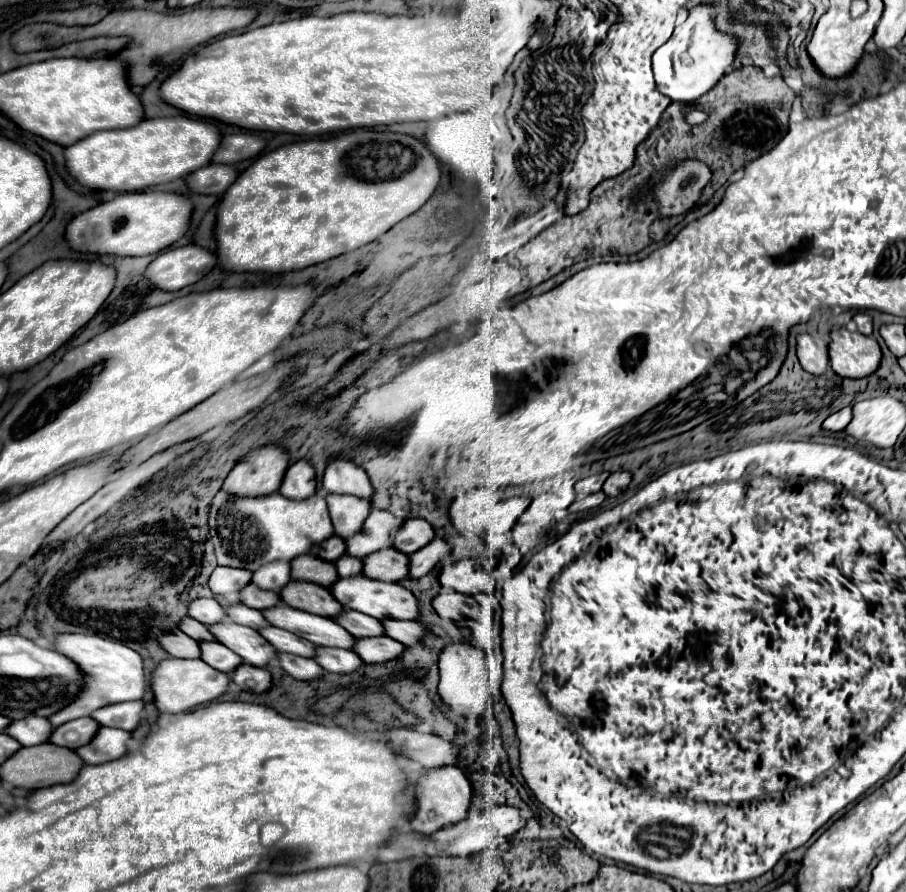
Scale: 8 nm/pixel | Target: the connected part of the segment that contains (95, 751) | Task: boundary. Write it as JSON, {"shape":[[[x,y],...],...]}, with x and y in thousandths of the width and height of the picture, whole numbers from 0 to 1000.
{"shape":[[[113,814],[110,821],[106,821],[106,825],[102,827],[102,834],[86,839],[82,843],[88,850],[93,850],[93,857],[115,857],[139,845],[141,827],[143,827],[143,821]]]}

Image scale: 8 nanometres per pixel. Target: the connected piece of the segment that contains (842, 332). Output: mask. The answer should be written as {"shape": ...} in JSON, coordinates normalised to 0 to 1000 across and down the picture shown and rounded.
{"shape":[[[918,368],[914,386],[916,413],[932,424],[954,424],[962,419],[974,401],[965,379],[934,368]]]}

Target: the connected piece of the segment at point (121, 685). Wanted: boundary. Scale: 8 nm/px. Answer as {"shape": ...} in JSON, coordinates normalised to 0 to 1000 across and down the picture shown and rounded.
{"shape":[[[64,711],[60,729],[75,735],[79,742],[84,742],[88,753],[93,753],[95,762],[93,762],[93,776],[88,776],[88,780],[84,780],[84,785],[79,785],[79,789],[75,789],[75,794],[71,794],[71,796],[62,798],[62,803],[53,805],[57,814],[66,814],[75,807],[88,805],[88,803],[79,803],[79,800],[99,803],[99,798],[104,798],[106,794],[119,791],[119,789],[139,787],[139,785],[157,785],[159,771],[161,771],[157,738],[152,731],[143,729],[141,724],[115,717],[110,713]]]}

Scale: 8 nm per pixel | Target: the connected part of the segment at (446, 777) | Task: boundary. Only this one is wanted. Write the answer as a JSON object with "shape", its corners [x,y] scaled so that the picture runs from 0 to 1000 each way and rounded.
{"shape":[[[490,859],[466,870],[466,874],[459,879],[459,897],[461,897],[461,910],[453,919],[453,928],[466,937],[477,937],[486,928],[510,922],[514,917],[521,897],[521,881],[508,861]]]}

